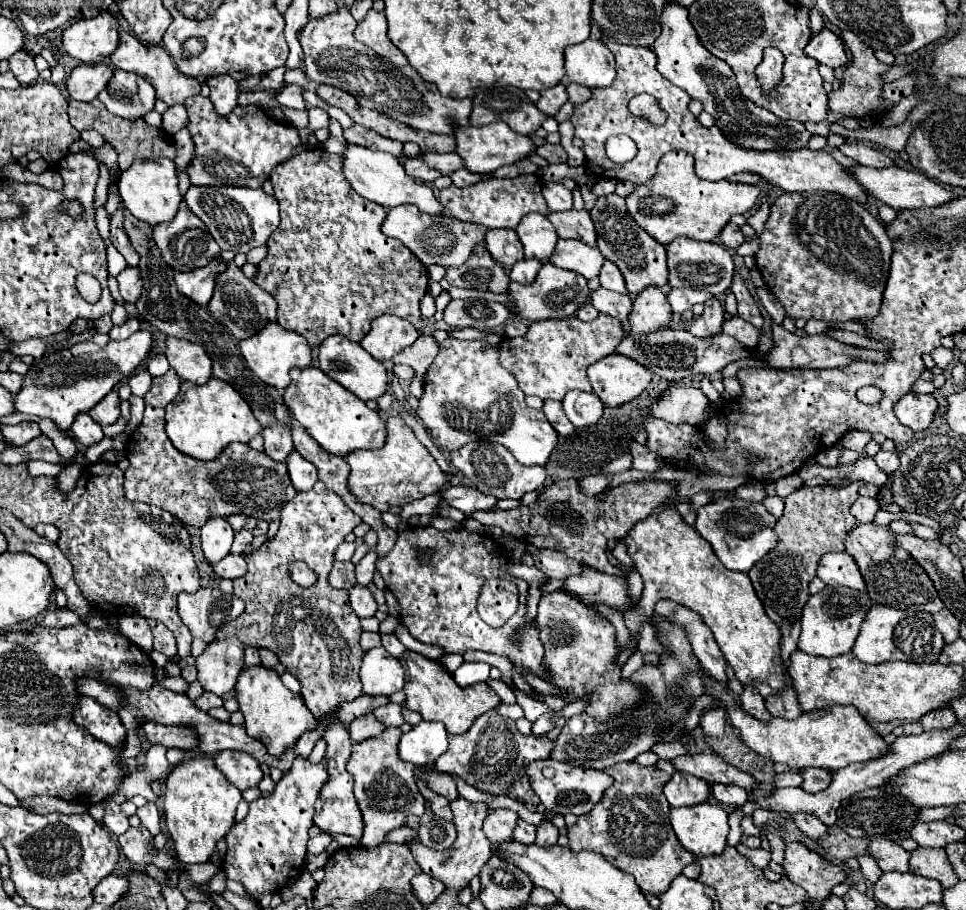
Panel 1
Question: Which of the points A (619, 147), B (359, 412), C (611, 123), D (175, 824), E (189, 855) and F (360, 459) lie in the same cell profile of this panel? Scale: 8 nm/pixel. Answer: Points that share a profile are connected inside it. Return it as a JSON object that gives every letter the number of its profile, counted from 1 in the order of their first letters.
{"A":1,"B":2,"C":3,"D":4,"E":4,"F":5}

